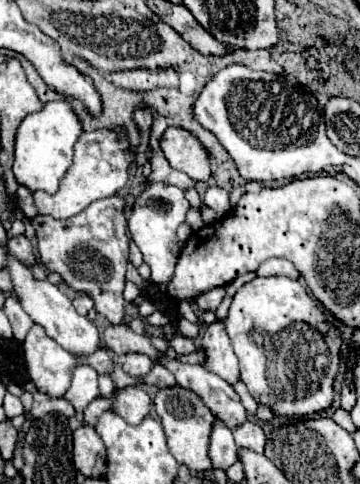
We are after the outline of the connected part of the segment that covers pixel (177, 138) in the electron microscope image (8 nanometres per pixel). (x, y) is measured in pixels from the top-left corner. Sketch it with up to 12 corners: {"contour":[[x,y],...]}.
{"contour":[[170,126],[160,146],[192,180],[212,176],[210,152],[192,132]]}

